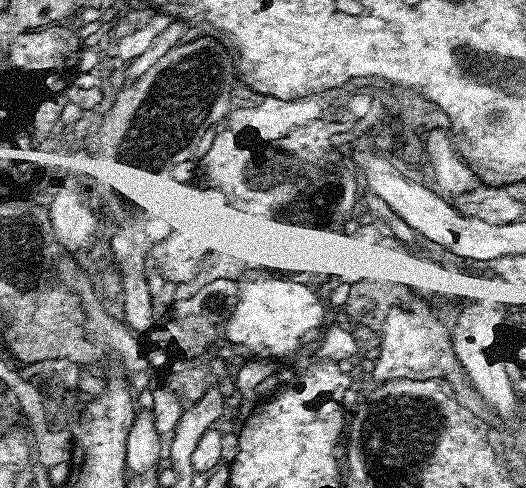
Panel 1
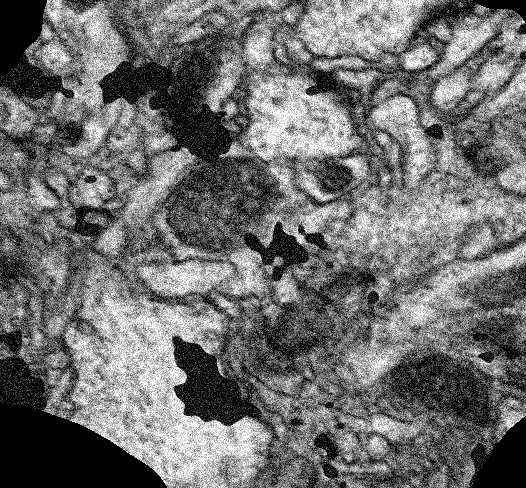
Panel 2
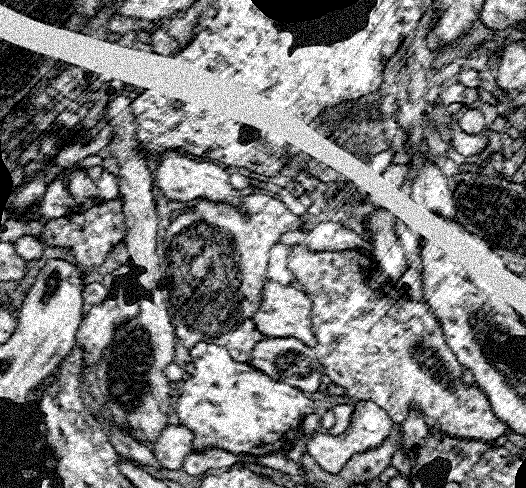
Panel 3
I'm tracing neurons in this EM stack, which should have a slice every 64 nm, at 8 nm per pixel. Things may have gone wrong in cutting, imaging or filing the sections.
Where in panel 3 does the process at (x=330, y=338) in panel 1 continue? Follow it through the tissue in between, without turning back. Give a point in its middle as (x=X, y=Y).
(x=177, y=443)

